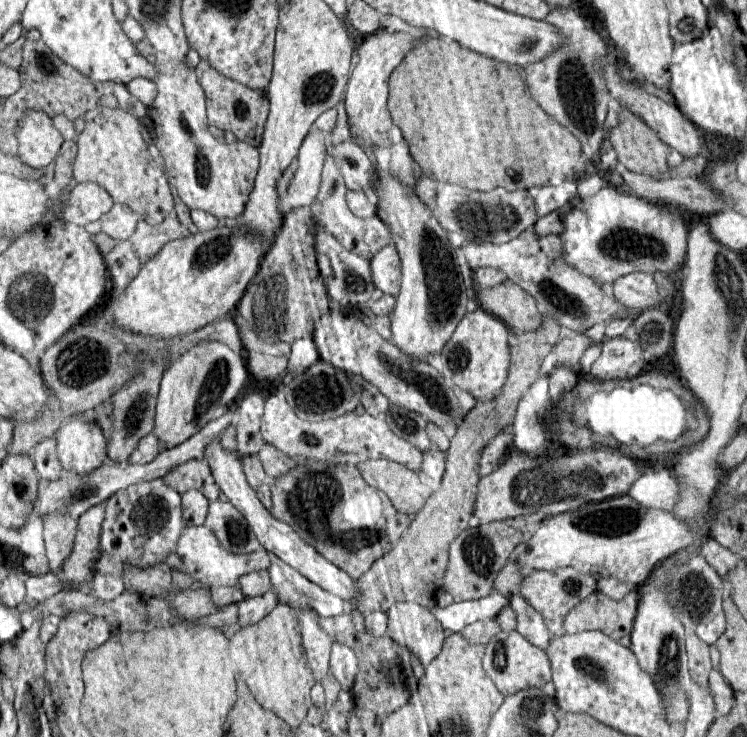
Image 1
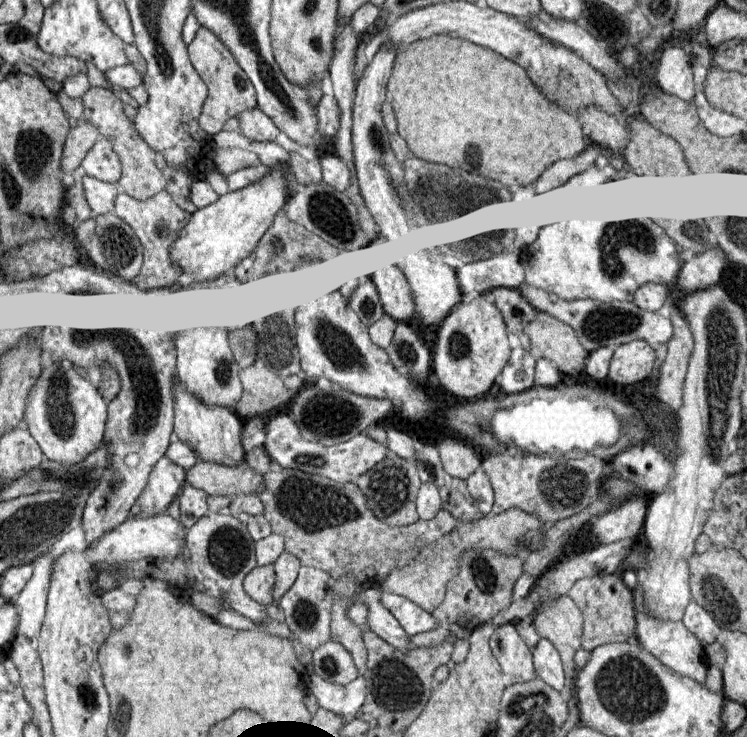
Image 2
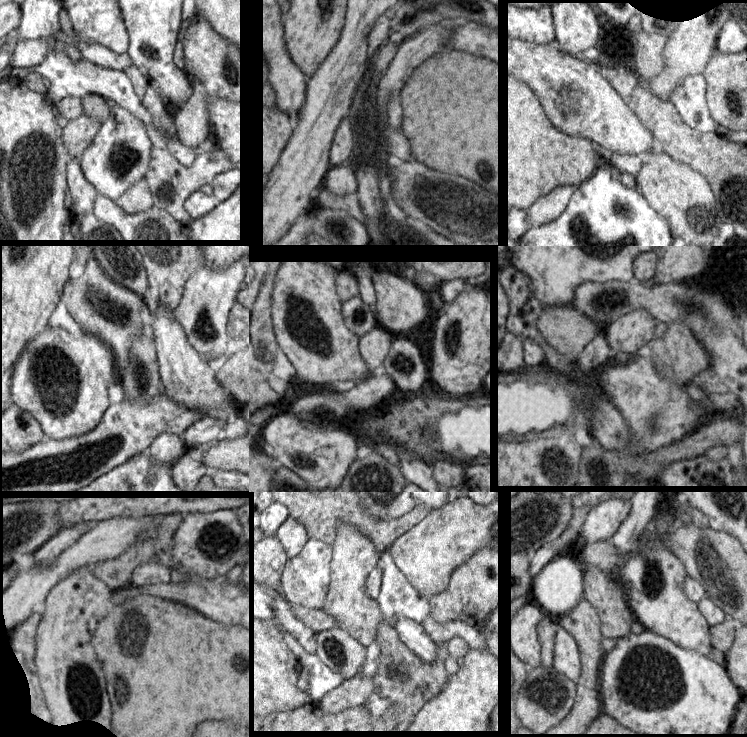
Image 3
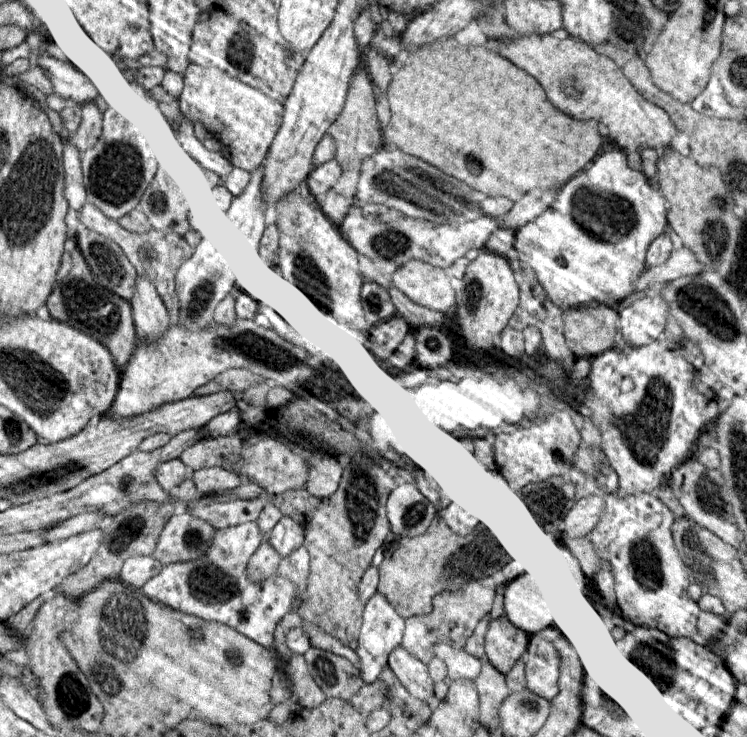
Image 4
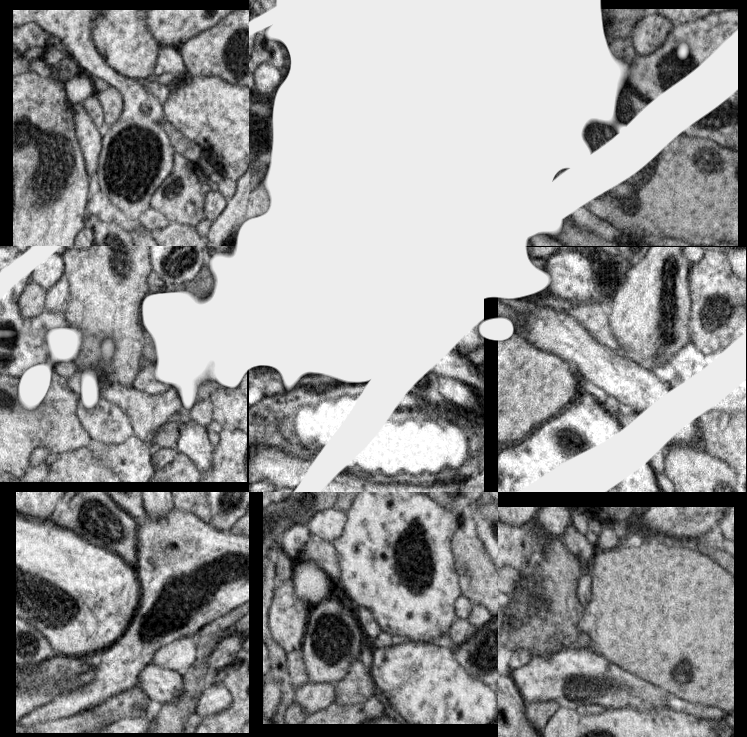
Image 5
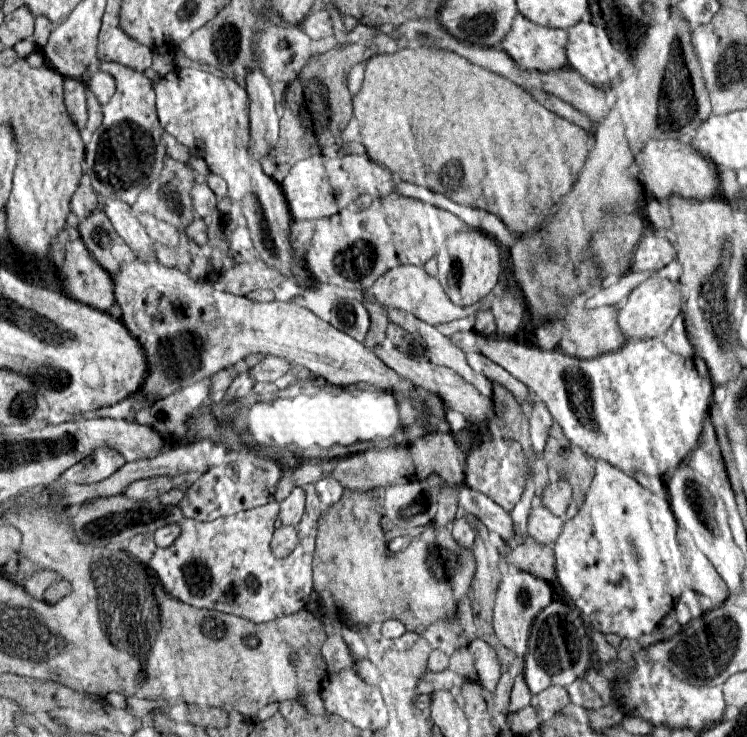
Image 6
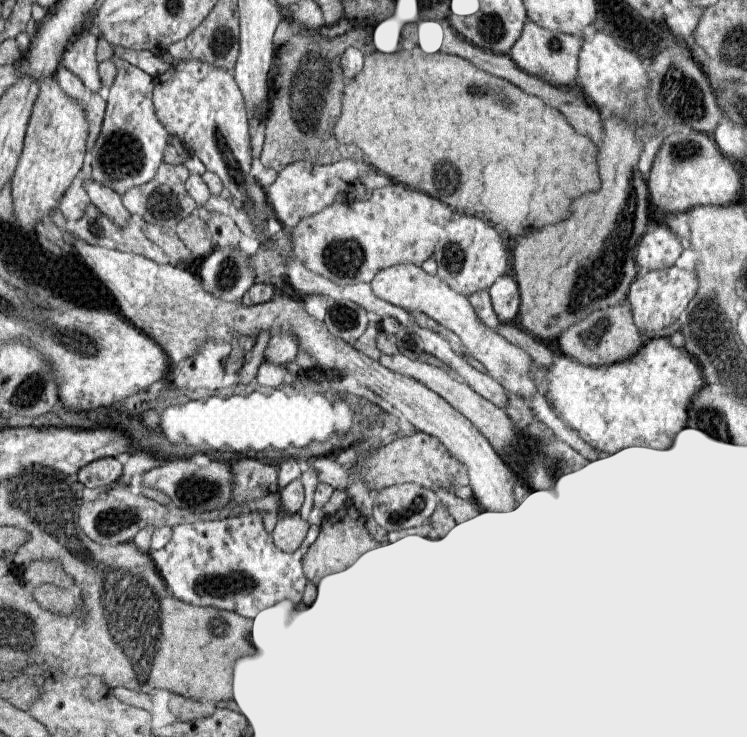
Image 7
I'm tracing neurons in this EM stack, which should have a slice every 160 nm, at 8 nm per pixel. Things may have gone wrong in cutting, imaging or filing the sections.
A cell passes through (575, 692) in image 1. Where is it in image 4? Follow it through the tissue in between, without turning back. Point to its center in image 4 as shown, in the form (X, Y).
(665, 680)

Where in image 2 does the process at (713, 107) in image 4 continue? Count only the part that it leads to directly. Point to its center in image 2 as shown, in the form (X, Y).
(676, 73)

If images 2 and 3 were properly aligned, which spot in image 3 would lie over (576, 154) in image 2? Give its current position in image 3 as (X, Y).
(589, 173)

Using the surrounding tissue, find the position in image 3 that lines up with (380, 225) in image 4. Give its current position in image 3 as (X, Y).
(384, 233)

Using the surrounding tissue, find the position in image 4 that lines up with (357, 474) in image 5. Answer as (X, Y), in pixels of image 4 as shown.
(350, 457)

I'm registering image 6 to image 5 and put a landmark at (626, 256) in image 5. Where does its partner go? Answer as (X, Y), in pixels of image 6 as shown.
(638, 21)

